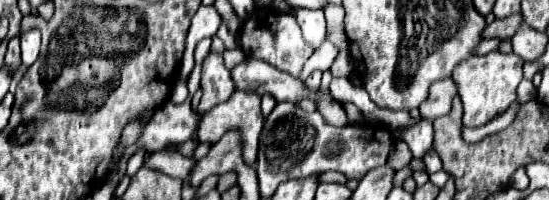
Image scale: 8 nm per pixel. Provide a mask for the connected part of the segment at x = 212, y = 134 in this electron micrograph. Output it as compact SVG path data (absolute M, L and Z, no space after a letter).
M235 90L233 96L227 102L217 104L215 108L211 108L207 114L203 114L201 118L201 126L197 130L197 136L201 142L211 142L215 144L227 130L235 128L241 130L243 134L243 158L247 164L253 164L257 158L257 142L259 142L259 134L263 128L263 114L261 114L261 96L247 92L247 90Z

